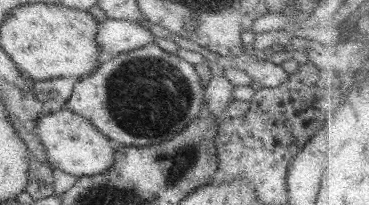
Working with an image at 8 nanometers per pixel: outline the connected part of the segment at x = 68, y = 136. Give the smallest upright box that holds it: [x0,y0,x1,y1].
[36,108,117,177]

